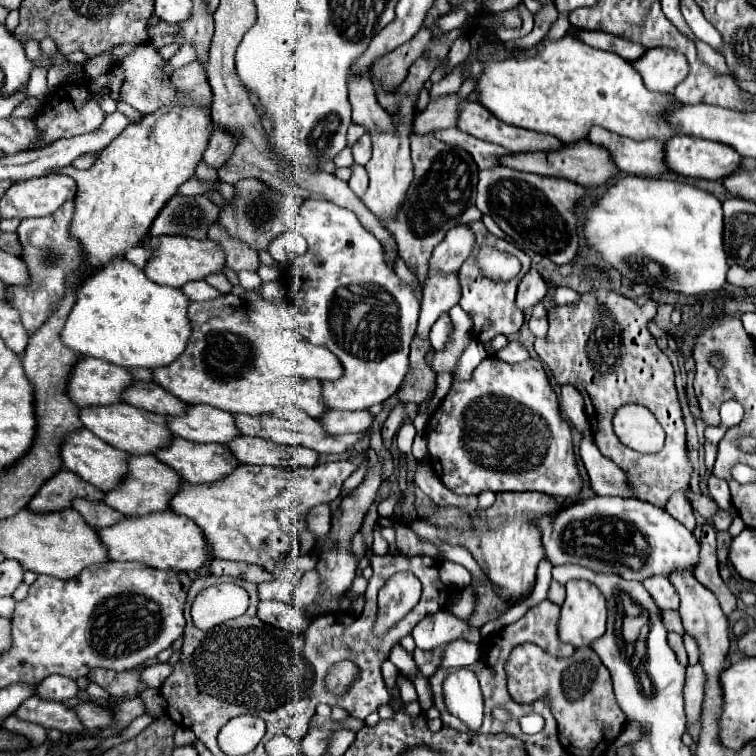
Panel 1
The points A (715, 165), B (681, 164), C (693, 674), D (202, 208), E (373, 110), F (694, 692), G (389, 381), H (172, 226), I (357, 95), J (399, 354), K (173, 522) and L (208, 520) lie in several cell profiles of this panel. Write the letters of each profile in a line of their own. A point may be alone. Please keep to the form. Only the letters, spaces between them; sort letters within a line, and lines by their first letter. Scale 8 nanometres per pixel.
A B
C F
D H
E I
G J
K
L

